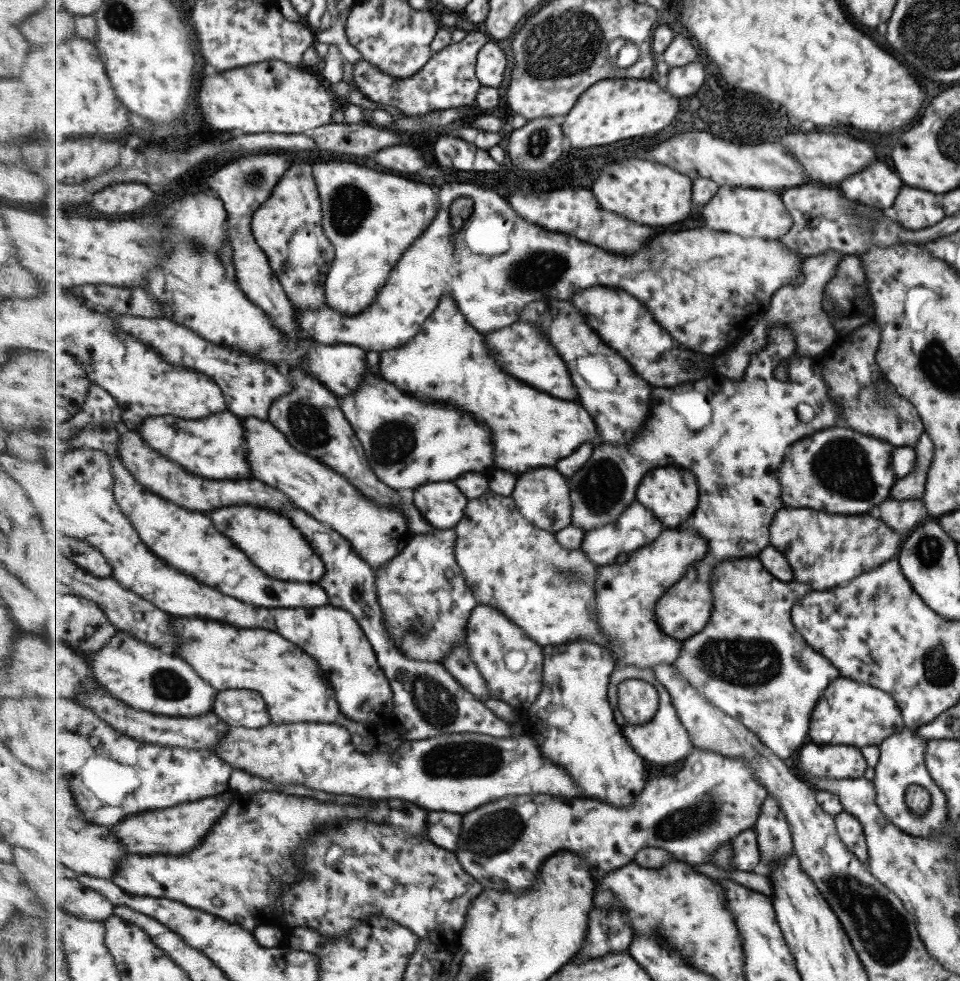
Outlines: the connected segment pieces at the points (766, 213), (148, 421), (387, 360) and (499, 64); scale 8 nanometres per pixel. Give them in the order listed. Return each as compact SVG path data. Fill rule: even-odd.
M720 186L719 194L705 206L705 222L713 230L745 234L745 236L768 239L779 239L793 229L793 217L785 206L782 195L773 190L757 189L756 187Z
M229 410L213 414L203 420L173 415L153 416L146 418L137 431L154 450L181 466L187 466L187 470L193 474L213 478L213 480L253 478L251 464L247 458L247 448L245 448L245 428L239 416L235 416L235 413Z
M453 296L441 298L436 312L425 321L421 332L417 333L409 344L401 344L397 348L382 351L378 362L381 377L395 383L403 390L419 396L429 396L439 402L455 402L457 406L463 406L465 410L475 412L477 418L483 424L487 424L493 432L495 446L497 446L497 468L503 468L503 470L507 468L521 475L529 468L555 466L559 460L563 460L563 456L565 458L571 456L577 448L581 448L587 442L593 442L595 446L603 444L603 438L599 436L595 420L591 420L591 414L579 402L575 404L575 402L567 402L551 394L539 392L537 388L527 386L525 382L513 378L511 374L505 374L499 368L499 362L495 360L485 334L468 321L460 309L460 304Z
M490 40L478 54L476 75L485 87L501 88L507 64L509 60L505 50Z

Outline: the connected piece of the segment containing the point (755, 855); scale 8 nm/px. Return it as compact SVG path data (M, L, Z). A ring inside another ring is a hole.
M747 829L732 839L733 862L738 871L759 871L761 867L761 849L758 833L755 829Z

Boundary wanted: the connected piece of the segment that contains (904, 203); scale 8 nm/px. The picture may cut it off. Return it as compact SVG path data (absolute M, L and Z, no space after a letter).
M901 186L891 210L895 212L897 223L909 230L933 226L943 218L943 210L935 202L933 194L909 186Z

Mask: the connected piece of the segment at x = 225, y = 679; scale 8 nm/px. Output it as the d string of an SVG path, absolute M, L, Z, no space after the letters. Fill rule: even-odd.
M175 618L173 627L179 633L178 656L183 656L218 691L257 690L267 700L269 715L275 724L315 722L341 725L352 734L358 751L371 753L378 749L374 743L373 726L362 725L341 710L336 690L325 672L320 670L320 662L281 634L271 630L239 630L229 624L195 618Z

